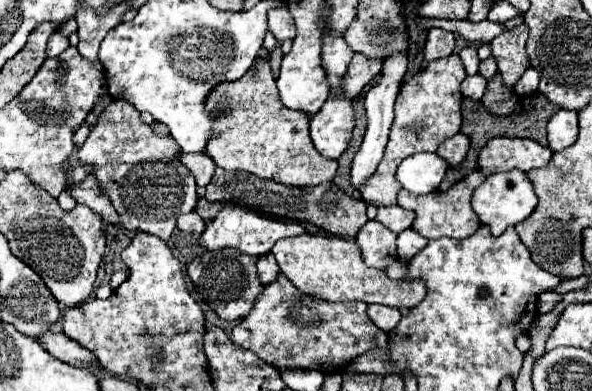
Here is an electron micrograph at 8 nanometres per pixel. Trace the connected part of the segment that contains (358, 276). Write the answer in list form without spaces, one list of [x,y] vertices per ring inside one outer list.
[[[301,234],[279,240],[271,252],[277,258],[281,272],[289,278],[289,282],[301,292],[319,300],[327,300],[327,302],[361,300],[367,304],[413,308],[425,298],[425,286],[421,280],[411,280],[411,282],[391,280],[385,276],[383,270],[365,266],[365,262],[361,260],[361,250],[357,248],[355,240]]]

